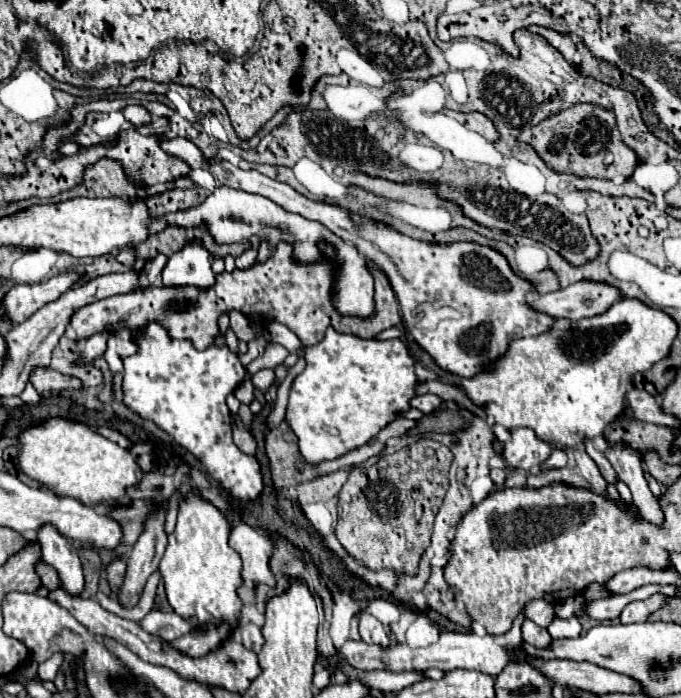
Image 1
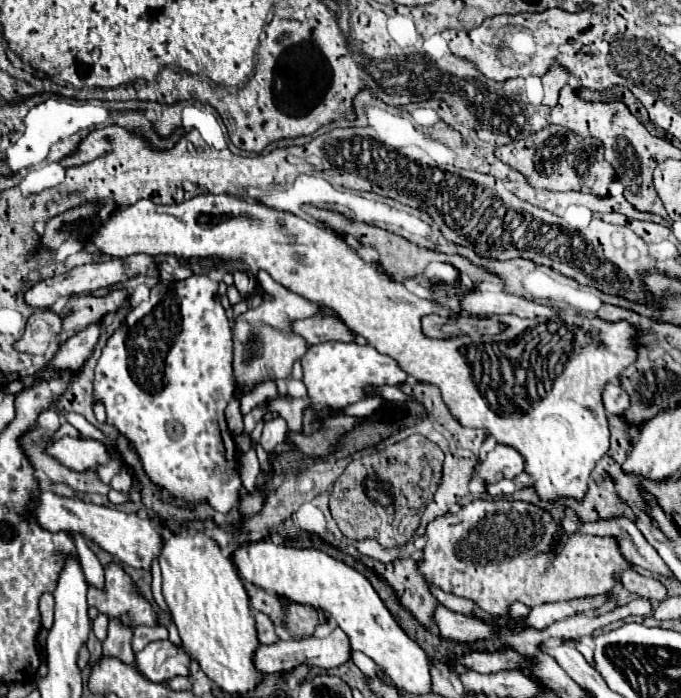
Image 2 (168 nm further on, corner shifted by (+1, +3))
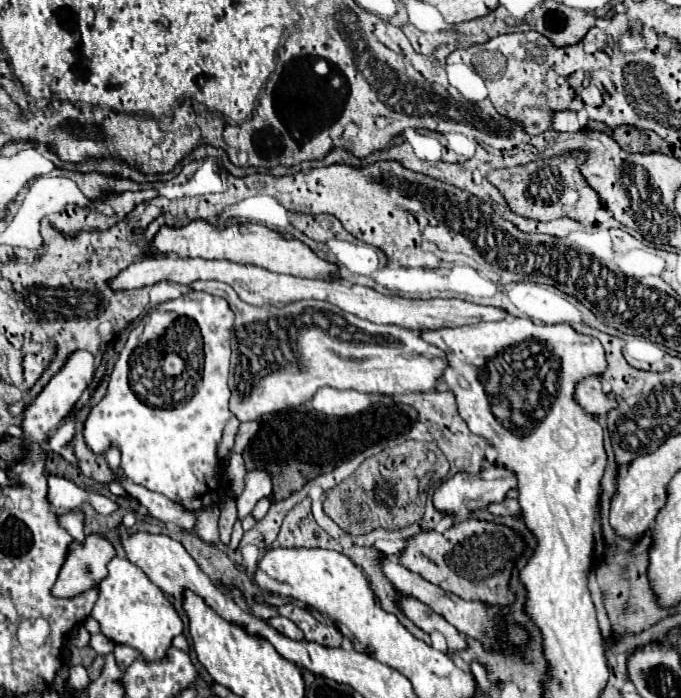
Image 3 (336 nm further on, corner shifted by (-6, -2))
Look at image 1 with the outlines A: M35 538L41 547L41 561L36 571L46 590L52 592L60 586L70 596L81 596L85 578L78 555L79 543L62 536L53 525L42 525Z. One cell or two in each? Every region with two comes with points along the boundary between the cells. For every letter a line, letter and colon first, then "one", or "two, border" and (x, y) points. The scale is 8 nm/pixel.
A: two, border (41, 561), (47, 563), (57, 573), (60, 585)

